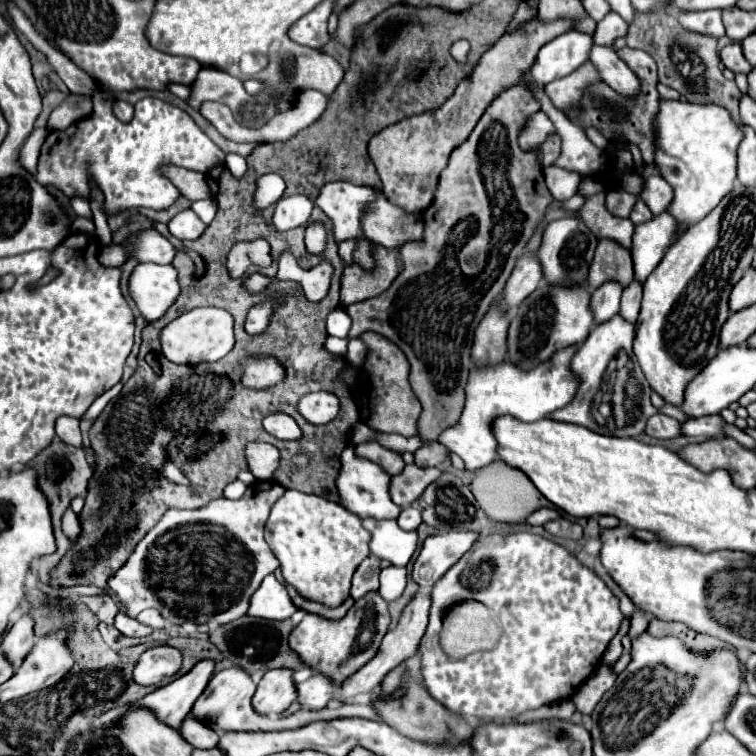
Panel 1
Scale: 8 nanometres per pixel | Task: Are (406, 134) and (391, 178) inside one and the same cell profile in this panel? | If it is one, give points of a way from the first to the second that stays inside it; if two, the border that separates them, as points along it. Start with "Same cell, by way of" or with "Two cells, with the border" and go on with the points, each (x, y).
Same cell, by way of (402, 143)

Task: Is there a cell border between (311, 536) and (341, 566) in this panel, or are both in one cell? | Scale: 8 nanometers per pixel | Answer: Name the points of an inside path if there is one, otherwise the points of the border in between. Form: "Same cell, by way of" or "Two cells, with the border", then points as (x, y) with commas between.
Same cell, by way of (327, 550)

